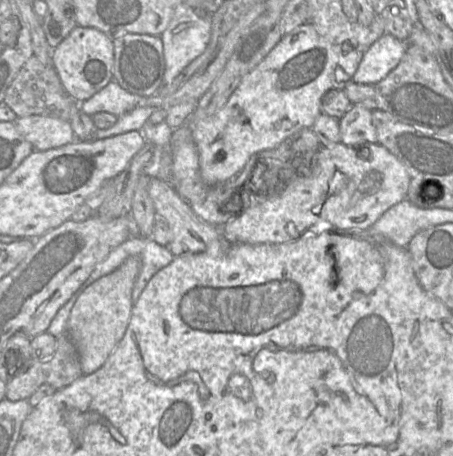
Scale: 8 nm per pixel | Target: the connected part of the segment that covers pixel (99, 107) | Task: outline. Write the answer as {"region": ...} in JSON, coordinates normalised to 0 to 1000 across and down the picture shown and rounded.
{"region":[[[247,175],[201,215],[177,226],[177,237],[196,254],[238,246],[263,257],[300,237],[316,215],[325,213],[287,204]]]}

